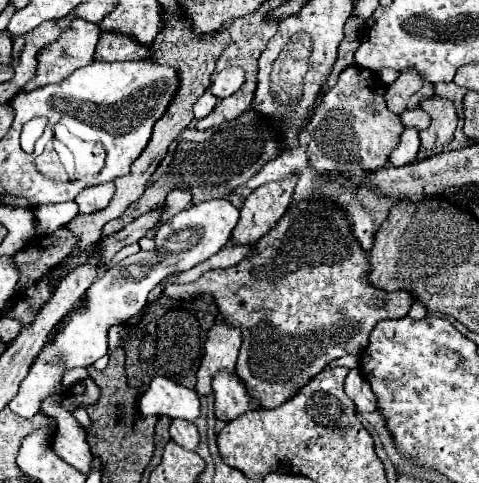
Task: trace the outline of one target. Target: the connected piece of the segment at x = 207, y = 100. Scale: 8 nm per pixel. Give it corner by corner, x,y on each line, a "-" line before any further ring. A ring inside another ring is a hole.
207,90
207,92
195,102
195,106
193,106
195,118
197,118
197,120
199,120
199,118
205,118
205,116
215,108
215,104
217,104
217,98

